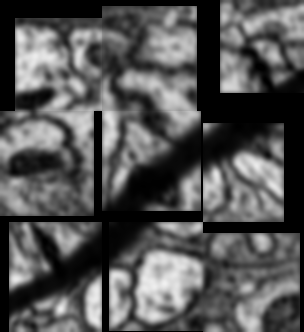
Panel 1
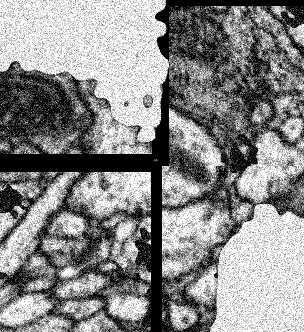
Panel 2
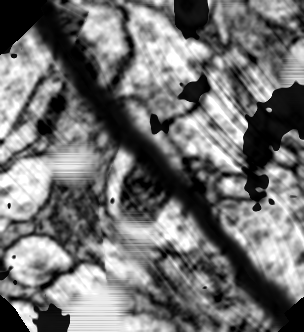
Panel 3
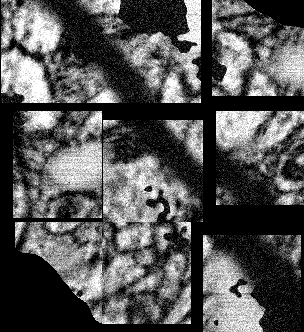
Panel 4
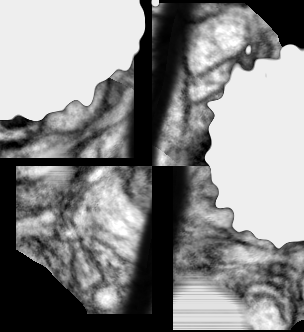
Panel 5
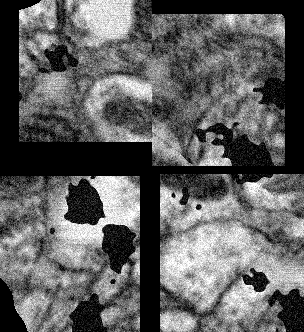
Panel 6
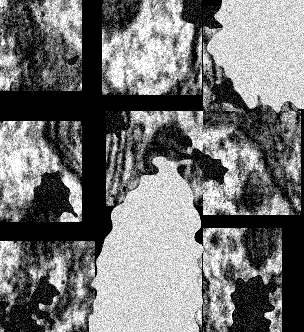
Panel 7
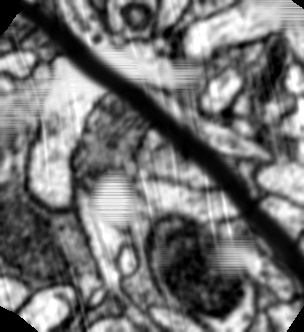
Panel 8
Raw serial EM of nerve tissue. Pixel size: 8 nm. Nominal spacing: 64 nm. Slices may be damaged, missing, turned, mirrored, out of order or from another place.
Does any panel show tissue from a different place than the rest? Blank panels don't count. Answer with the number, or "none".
7

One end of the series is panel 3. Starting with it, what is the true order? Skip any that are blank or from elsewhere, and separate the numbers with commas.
3, 1, 4, 6, 2, 5, 8

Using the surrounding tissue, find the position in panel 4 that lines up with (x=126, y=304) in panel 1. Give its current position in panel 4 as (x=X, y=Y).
(x=27, y=51)

